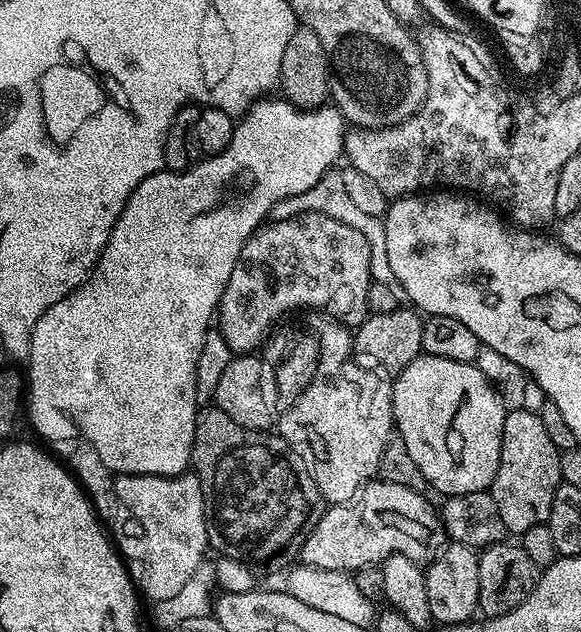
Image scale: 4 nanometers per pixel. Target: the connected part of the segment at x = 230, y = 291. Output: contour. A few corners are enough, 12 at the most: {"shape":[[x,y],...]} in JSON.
{"shape":[[314,210],[247,240],[215,322],[252,355],[292,310],[356,328],[369,242]]}

